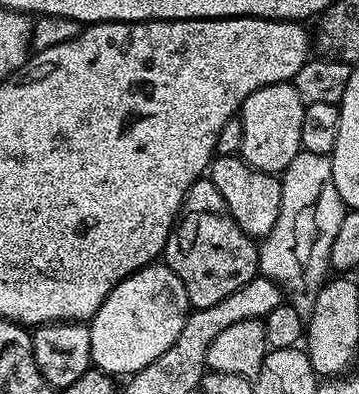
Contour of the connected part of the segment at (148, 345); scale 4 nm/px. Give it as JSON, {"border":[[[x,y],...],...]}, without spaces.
{"border":[[[154,262],[126,277],[90,319],[92,365],[104,374],[125,378],[157,360],[177,340],[191,311],[180,277],[165,262]]]}

